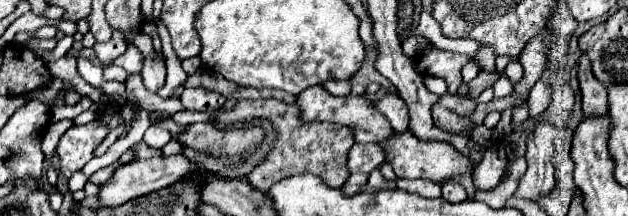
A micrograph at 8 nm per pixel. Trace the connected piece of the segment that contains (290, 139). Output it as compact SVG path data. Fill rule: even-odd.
M202 70L202 72L196 72L196 74L188 76L188 80L184 82L184 88L216 90L216 92L222 92L226 98L240 100L230 112L224 112L222 116L218 116L220 124L238 124L238 122L246 124L246 122L252 122L252 120L266 118L278 130L280 136L278 136L272 152L248 176L250 184L260 188L260 192L266 192L274 182L278 182L282 178L288 178L288 176L294 176L294 174L306 174L306 172L320 176L330 188L342 188L344 186L344 182L348 178L346 154L348 154L348 148L354 144L354 134L348 126L330 124L330 122L304 122L300 118L298 104L286 104L294 103L297 96L278 89L242 88L242 86L226 80L224 76L220 76L216 72L208 74L208 70ZM264 98L279 100L264 100Z

